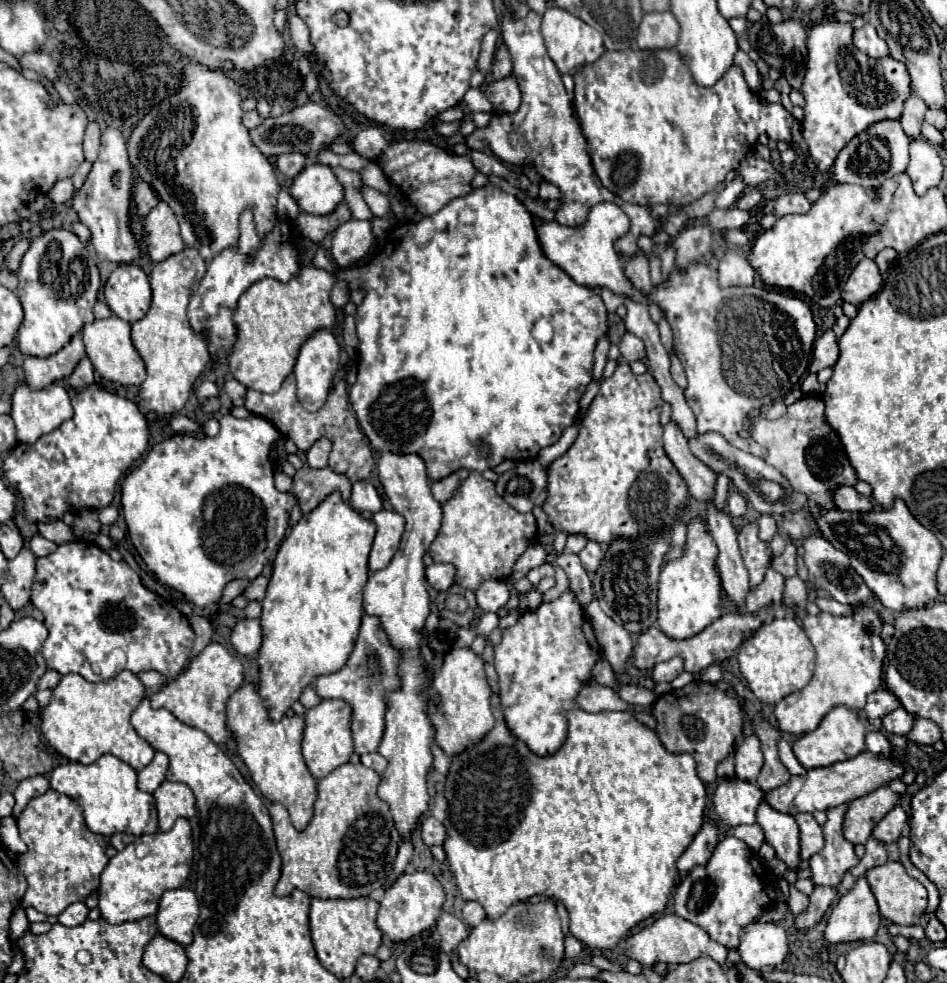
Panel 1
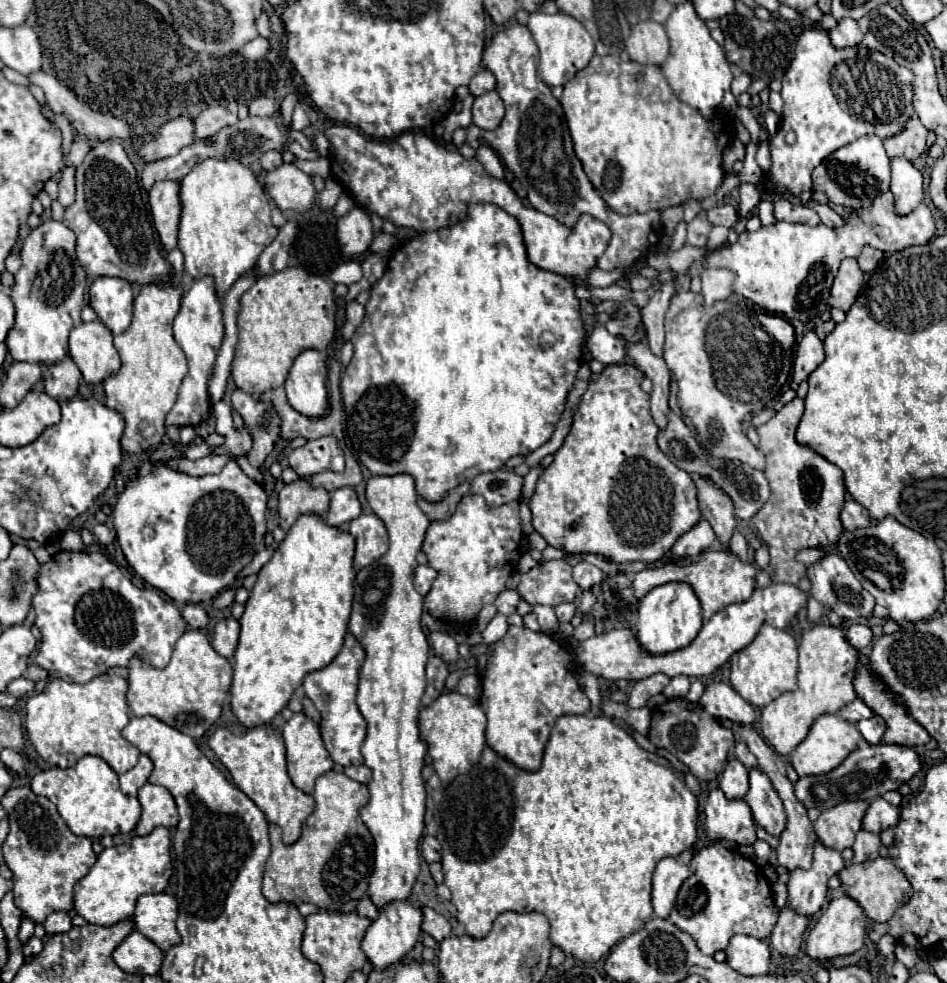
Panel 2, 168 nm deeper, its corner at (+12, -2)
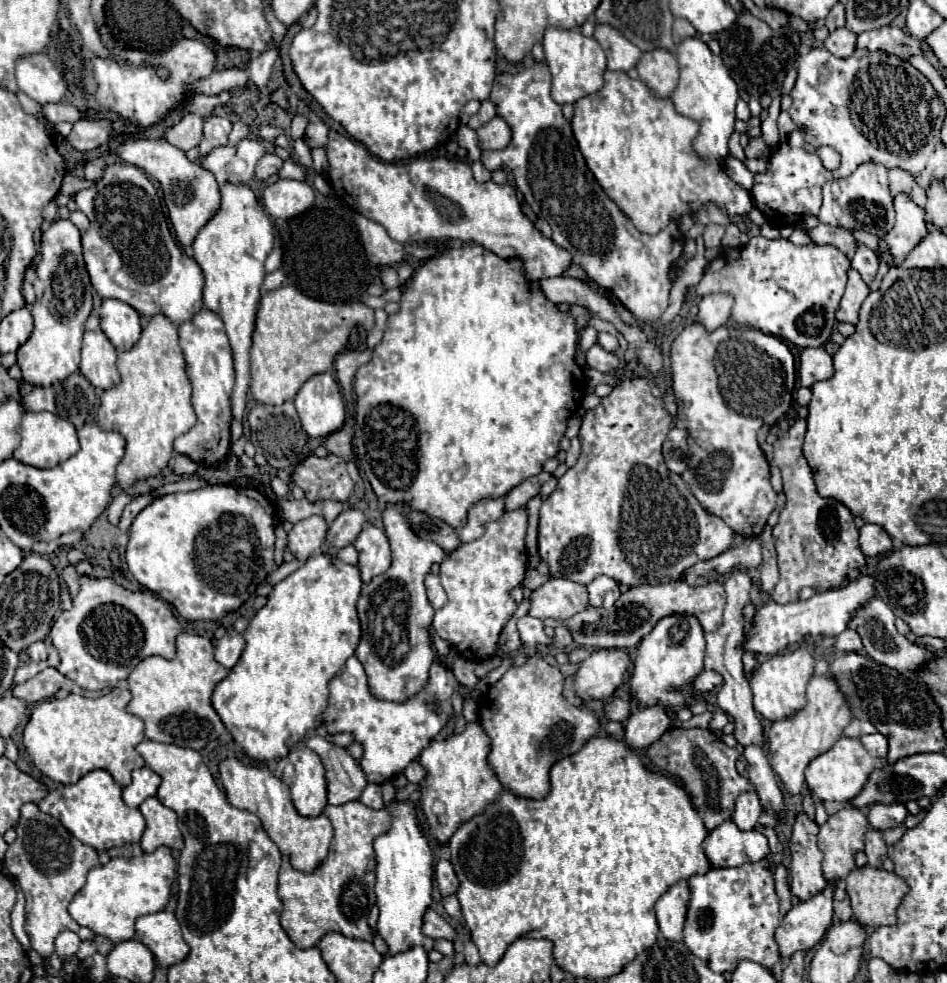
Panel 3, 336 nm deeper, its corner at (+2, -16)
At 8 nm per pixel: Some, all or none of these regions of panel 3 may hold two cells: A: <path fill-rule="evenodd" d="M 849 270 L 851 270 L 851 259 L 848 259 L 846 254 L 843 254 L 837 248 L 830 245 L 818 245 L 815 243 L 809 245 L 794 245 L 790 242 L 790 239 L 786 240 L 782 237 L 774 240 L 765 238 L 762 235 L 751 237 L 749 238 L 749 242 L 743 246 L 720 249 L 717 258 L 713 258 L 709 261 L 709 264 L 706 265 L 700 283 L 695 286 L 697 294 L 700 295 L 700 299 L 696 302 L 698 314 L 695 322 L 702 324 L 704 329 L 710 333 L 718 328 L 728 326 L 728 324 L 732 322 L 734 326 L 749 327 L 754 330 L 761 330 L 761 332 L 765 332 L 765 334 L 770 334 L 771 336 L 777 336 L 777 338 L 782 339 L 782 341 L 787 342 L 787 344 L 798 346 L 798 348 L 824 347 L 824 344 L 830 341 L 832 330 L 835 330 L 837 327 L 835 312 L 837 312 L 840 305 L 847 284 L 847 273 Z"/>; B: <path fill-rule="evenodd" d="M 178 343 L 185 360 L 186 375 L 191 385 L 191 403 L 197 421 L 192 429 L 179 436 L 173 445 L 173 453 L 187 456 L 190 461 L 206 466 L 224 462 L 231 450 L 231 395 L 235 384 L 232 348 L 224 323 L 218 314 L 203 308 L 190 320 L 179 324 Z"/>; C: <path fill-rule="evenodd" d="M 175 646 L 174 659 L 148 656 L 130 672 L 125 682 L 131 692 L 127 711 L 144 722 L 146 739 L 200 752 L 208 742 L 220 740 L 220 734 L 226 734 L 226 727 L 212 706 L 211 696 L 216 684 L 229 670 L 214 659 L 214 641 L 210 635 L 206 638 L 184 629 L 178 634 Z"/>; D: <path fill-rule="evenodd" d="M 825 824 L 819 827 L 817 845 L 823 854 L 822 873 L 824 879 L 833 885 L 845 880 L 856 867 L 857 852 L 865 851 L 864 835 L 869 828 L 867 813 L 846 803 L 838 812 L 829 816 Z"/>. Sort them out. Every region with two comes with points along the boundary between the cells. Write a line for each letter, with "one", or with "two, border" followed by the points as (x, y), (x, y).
A: two, border (700, 296), (712, 292), (725, 292), (731, 295), (733, 297), (729, 316), (731, 321)
B: one
C: one
D: one

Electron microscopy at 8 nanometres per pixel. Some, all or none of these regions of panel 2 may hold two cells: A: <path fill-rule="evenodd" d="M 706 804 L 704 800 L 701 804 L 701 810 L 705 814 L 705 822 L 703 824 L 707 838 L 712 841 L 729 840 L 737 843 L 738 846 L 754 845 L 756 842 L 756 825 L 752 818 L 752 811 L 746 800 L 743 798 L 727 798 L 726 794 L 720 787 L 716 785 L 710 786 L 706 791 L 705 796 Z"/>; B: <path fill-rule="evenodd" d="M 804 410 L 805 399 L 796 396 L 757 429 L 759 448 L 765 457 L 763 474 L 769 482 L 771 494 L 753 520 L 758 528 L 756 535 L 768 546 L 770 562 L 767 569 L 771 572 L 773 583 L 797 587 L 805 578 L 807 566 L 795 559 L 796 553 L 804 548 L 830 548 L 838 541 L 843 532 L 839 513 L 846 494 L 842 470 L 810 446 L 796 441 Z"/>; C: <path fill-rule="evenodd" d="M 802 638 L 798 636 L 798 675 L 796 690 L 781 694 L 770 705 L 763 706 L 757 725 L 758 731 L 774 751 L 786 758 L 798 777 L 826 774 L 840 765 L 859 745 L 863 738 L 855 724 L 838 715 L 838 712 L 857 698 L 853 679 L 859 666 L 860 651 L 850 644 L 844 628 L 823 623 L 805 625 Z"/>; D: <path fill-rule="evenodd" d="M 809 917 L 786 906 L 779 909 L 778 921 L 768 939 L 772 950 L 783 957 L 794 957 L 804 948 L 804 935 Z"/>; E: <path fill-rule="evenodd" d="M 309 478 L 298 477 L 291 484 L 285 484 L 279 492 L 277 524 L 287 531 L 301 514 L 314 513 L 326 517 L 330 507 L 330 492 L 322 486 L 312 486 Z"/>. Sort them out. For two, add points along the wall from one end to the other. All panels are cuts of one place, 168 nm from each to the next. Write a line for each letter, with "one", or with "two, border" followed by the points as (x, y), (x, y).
A: one
B: one
C: two, border (837, 715), (835, 713), (822, 713), (811, 724), (806, 735), (788, 754), (787, 759)
D: one
E: one

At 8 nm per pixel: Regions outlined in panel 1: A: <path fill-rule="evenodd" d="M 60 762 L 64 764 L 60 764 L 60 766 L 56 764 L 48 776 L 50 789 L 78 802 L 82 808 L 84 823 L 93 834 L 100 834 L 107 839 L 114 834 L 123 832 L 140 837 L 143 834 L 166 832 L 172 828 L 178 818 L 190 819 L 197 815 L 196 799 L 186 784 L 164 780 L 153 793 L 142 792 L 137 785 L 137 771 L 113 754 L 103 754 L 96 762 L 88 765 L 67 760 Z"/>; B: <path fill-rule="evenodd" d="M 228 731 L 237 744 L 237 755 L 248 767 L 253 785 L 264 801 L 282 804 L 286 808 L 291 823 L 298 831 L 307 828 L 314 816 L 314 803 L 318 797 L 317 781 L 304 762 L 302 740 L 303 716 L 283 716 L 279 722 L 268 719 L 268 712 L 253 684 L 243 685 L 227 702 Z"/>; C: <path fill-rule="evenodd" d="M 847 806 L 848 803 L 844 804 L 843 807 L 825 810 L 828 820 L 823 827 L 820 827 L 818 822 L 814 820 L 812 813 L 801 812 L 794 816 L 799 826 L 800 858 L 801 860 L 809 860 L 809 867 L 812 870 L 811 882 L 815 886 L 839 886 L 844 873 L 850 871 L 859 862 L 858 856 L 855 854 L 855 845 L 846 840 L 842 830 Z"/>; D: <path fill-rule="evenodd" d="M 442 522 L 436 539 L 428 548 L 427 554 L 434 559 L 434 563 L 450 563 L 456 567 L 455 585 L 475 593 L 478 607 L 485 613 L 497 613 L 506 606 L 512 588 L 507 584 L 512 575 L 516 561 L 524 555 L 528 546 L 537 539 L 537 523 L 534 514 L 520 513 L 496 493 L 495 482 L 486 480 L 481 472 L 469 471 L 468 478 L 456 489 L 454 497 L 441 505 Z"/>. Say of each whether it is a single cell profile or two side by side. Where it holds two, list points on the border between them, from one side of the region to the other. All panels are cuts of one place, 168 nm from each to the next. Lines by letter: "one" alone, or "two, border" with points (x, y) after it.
A: two, border (153, 793), (156, 812), (159, 830)
B: one
C: two, border (823, 827), (824, 845), (809, 861)
D: two, border (506, 581), (489, 579), (484, 581), (475, 593)

